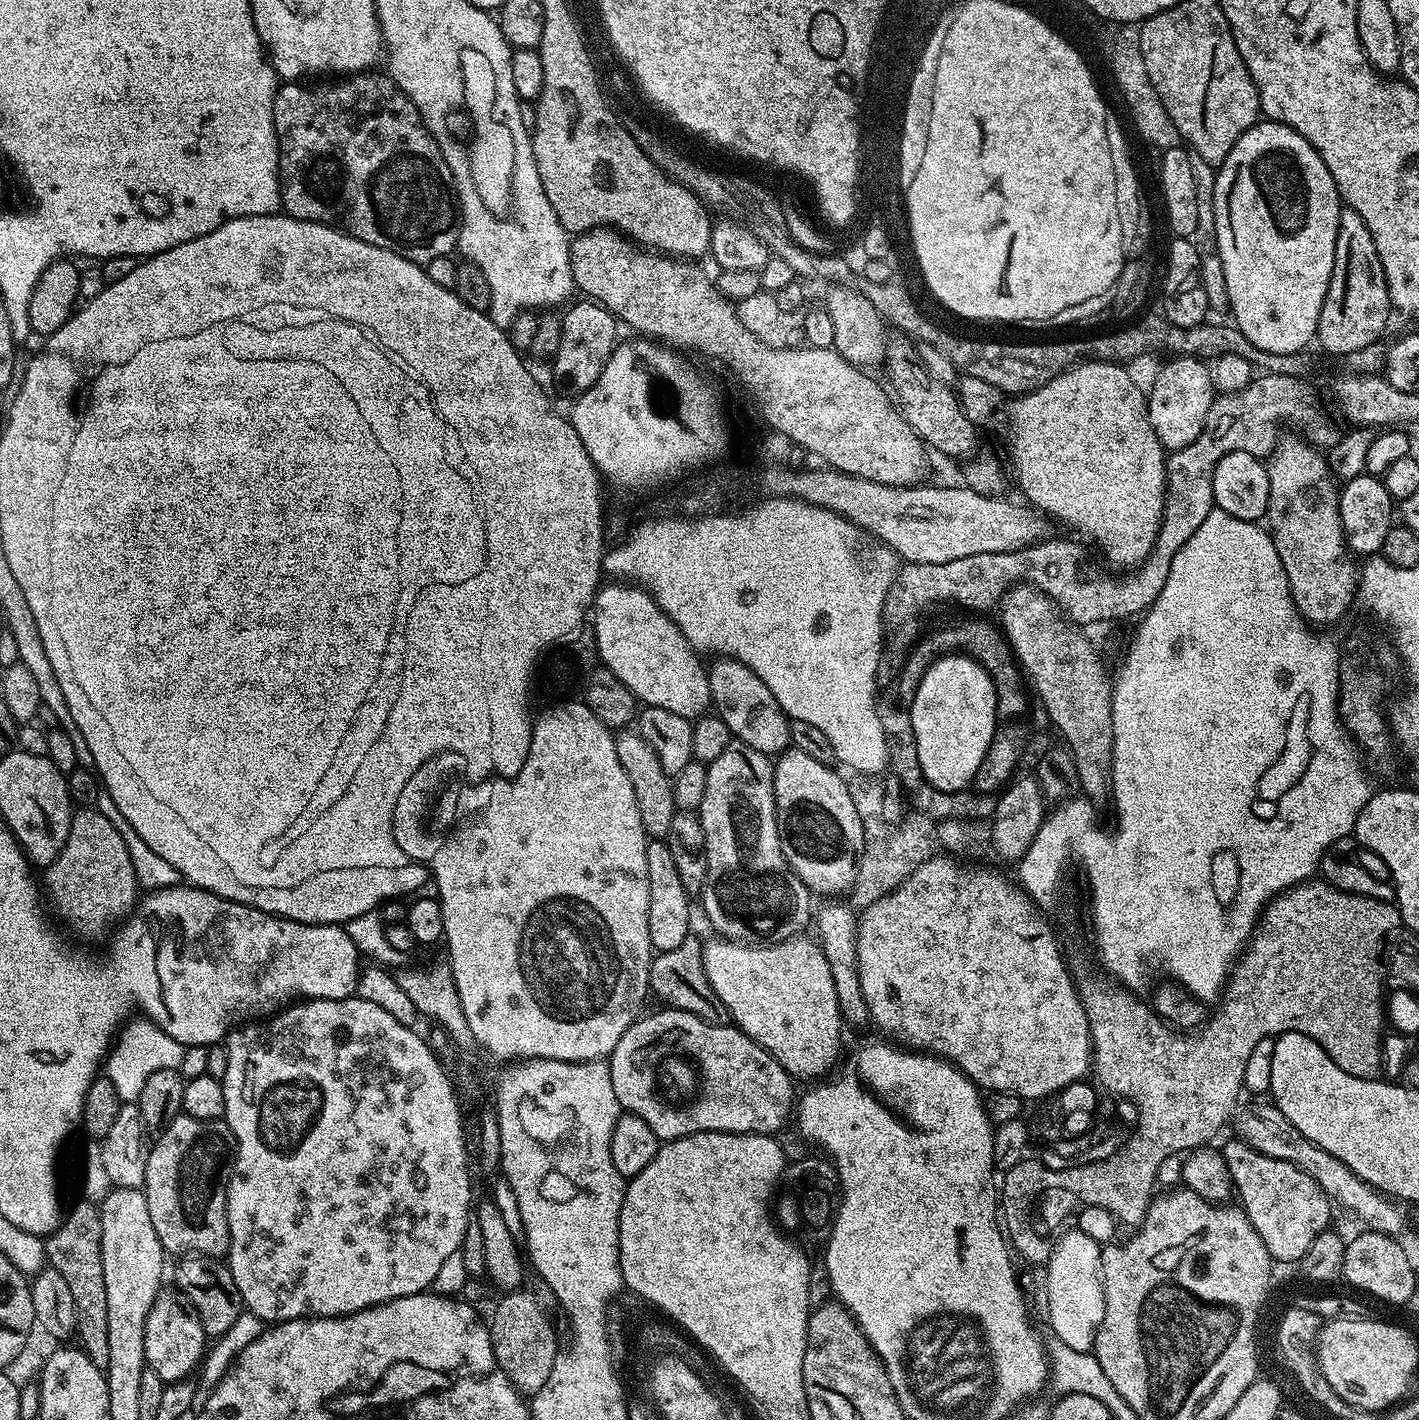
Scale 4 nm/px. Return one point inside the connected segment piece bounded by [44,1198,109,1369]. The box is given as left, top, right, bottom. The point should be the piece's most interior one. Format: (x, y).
(74, 1247)

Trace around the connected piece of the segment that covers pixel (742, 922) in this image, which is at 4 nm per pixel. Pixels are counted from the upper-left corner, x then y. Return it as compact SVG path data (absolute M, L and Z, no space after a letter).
M738 739L707 765L705 796L698 809L705 831L706 876L702 887L704 912L721 937L741 942L789 940L803 933L814 916L813 897L782 854L782 842L776 821L776 795L772 785L774 764L758 750L750 750Z

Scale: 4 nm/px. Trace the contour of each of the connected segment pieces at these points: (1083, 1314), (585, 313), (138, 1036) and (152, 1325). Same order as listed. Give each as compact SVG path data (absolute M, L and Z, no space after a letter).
M1082 1229L1069 1230L1057 1238L1054 1249L1046 1265L1046 1308L1054 1337L1072 1350L1089 1352L1095 1347L1096 1330L1105 1316L1105 1290L1101 1282L1101 1243L1096 1242Z
M580 298L577 304L569 303L566 311L568 313L559 321L561 341L554 355L556 372L566 383L573 384L576 390L583 390L598 382L602 370L606 370L606 362L612 356L612 351L618 347L618 320L608 309L587 298Z
M151 1018L140 1019L142 1020L129 1019L119 1029L106 1056L106 1075L114 1084L121 1101L124 1102L139 1101L142 1094L142 1082L146 1082L146 1078L150 1078L150 1074L179 1069L185 1050L185 1045L179 1044Z
M179 1290L161 1291L145 1326L145 1362L165 1384L184 1382L199 1369L206 1356L206 1337L195 1309Z

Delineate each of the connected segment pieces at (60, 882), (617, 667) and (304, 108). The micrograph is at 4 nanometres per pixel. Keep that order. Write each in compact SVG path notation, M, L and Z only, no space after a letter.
M86 808L77 811L72 817L70 834L64 843L64 848L58 854L58 858L46 869L43 869L44 884L42 880L42 892L52 903L52 908L72 928L81 928L88 936L96 936L103 928L116 924L133 915L137 907L136 895L142 892L139 882L136 880L134 862L130 860L130 850L126 850L126 842L122 834L110 822L110 818L103 816L96 808Z
M605 583L603 587L597 591L596 599L594 601L594 616L596 612L596 624L594 623L594 631L596 633L596 652L598 653L598 660L605 669L613 672L629 690L632 691L637 701L641 705L649 708L661 708L662 710L671 710L673 714L682 714L686 719L693 721L697 716L703 716L709 711L712 695L710 694L710 682L708 681L708 670L705 661L700 661L701 653L692 647L691 642L687 640L682 634L682 630L678 630L678 626L667 616L667 614L660 609L660 604L656 597L651 592L645 590L643 587L634 586L638 588L631 588L628 584L608 584Z
M352 74L347 78L337 79L340 80L337 84L320 84L317 88L307 88L307 83L304 82L284 82L277 87L272 103L272 117L280 147L280 202L283 211L289 216L299 220L313 220L319 224L330 224L341 230L346 229L349 236L362 242L394 250L402 254L402 258L427 266L434 258L452 256L457 251L462 217L456 194L456 179L452 176L450 166L446 166L446 158L442 158L442 150L425 126L422 114L418 114L414 102L410 102L408 95L394 83L391 75L372 75L376 74Z

